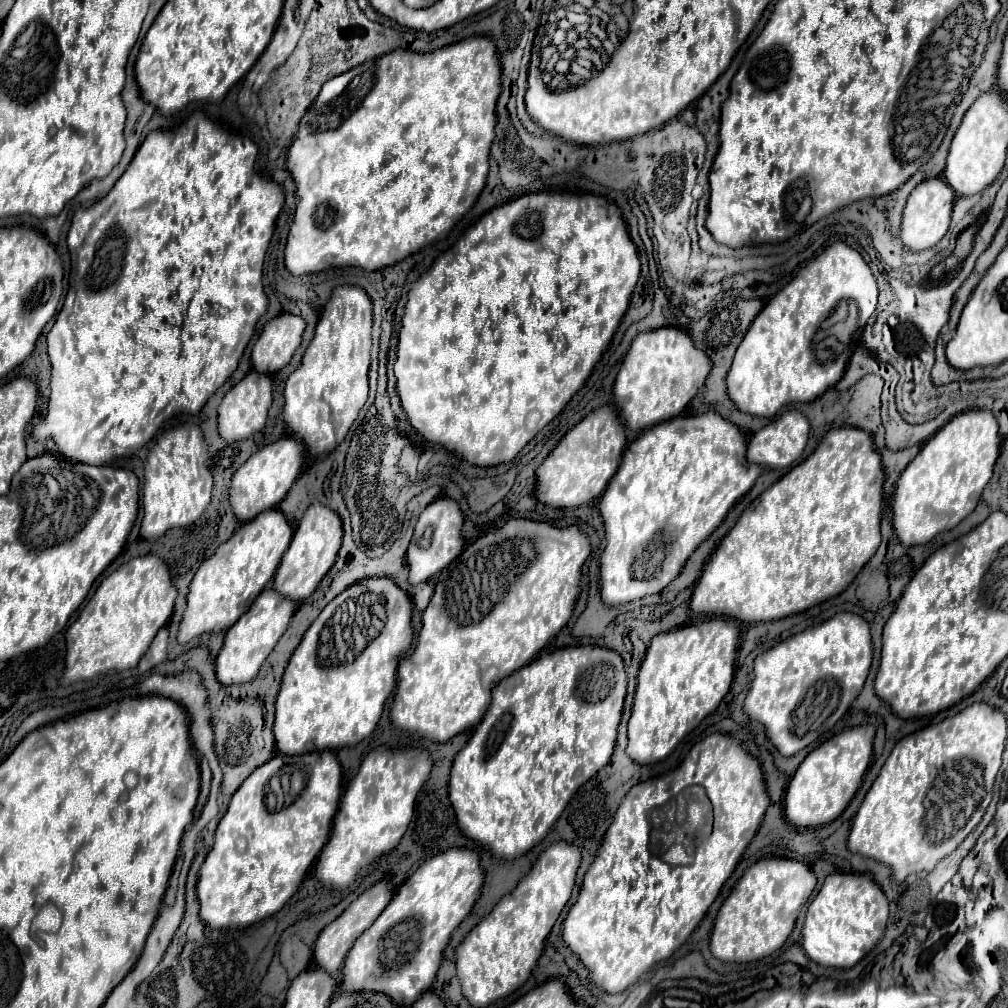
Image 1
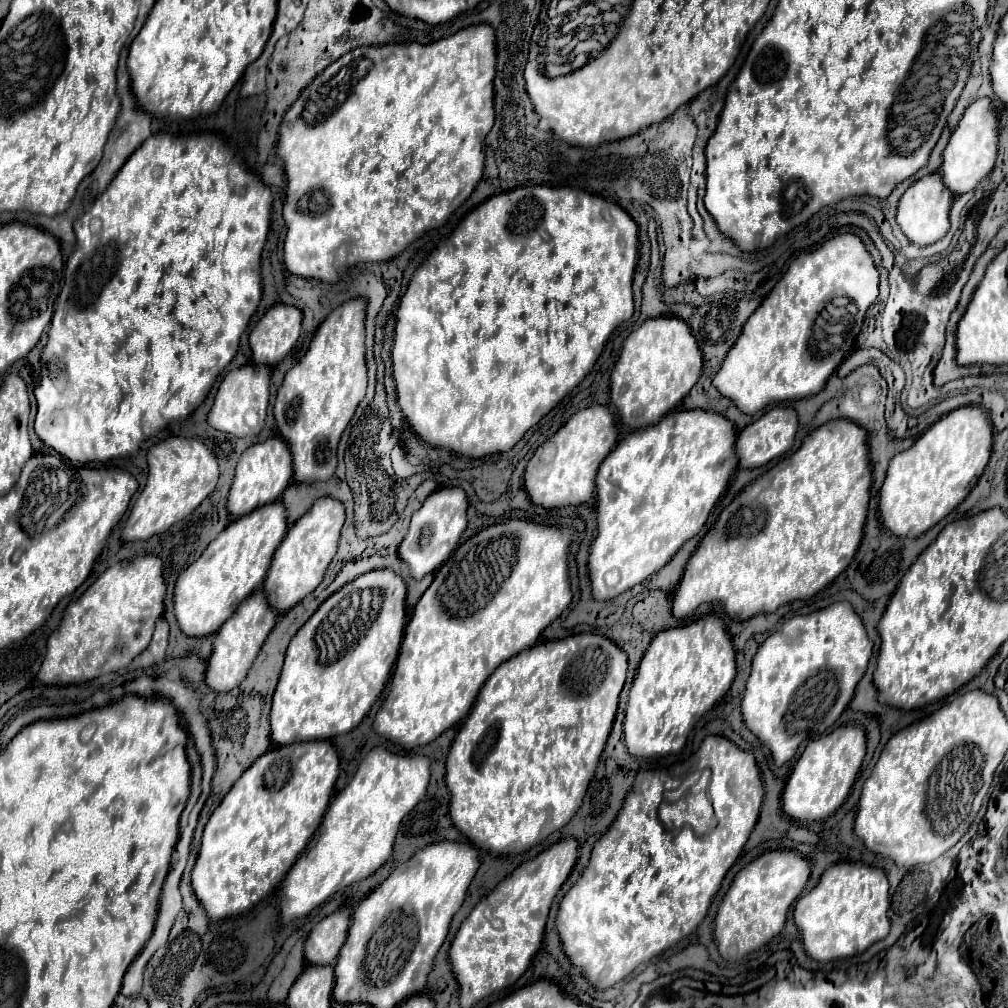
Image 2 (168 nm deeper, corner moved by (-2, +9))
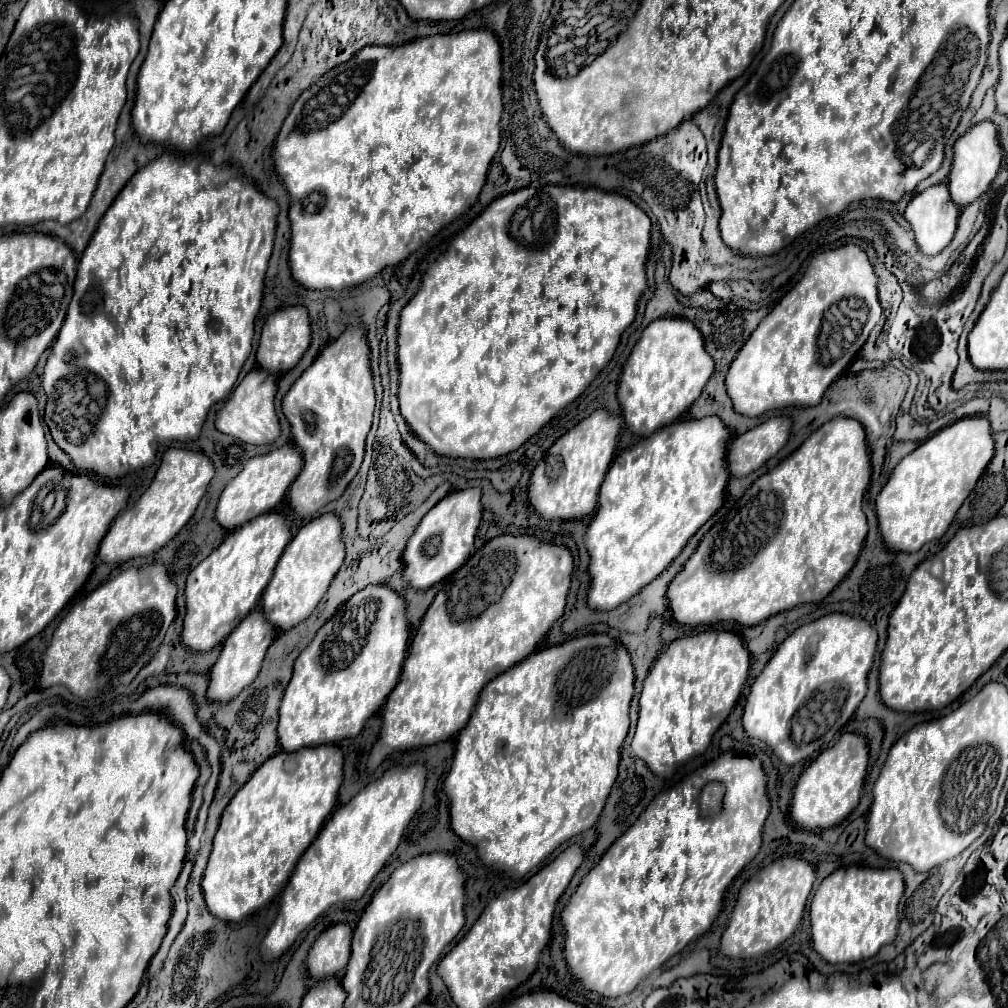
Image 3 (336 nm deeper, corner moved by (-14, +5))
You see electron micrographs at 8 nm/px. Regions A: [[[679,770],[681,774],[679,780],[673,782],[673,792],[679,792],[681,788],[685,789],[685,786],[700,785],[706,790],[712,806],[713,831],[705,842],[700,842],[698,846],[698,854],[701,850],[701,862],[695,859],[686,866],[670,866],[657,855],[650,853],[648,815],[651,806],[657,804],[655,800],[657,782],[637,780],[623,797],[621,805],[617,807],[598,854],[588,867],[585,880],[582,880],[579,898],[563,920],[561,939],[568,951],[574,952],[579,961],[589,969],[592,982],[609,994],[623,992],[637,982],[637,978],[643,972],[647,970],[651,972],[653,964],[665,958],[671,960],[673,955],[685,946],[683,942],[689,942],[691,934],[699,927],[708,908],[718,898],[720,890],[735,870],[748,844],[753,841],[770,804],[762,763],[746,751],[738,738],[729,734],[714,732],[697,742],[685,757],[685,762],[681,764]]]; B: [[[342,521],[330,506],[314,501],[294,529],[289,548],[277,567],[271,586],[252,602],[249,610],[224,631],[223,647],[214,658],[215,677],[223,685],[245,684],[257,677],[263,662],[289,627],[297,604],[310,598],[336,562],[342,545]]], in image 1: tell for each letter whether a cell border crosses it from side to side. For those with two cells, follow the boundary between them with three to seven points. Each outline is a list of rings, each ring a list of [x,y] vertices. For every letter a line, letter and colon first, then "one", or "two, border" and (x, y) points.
A: one
B: two, border (271, 587), (284, 596), (296, 604)

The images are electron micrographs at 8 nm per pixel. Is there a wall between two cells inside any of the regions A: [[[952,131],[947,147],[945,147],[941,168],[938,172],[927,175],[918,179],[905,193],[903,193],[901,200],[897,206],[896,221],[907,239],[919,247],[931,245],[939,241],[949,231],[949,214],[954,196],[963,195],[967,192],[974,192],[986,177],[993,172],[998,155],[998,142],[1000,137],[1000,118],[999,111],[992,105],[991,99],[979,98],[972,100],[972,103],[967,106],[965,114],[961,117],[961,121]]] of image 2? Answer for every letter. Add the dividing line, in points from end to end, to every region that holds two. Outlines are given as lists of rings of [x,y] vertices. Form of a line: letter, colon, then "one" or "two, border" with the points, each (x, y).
A: two, border (939, 171), (942, 181), (954, 195)

